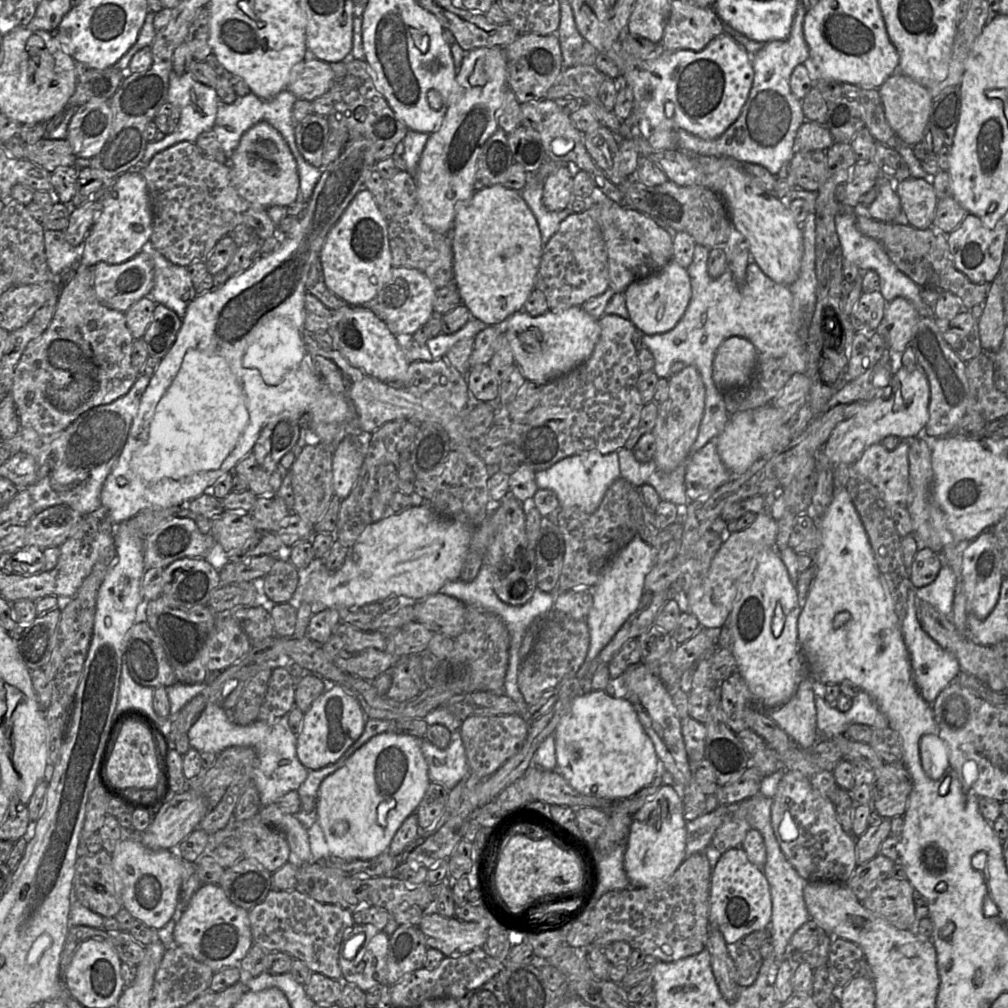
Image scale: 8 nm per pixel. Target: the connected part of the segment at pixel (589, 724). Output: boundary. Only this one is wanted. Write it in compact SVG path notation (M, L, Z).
M595 690L578 694L553 736L557 771L583 795L607 800L628 799L651 785L660 769L654 745L625 696L610 696Z

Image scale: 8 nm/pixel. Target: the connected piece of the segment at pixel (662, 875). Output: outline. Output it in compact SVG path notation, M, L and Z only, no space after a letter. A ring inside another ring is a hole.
M662 785L632 816L625 840L624 870L633 887L648 887L667 881L686 858L686 820L681 793Z

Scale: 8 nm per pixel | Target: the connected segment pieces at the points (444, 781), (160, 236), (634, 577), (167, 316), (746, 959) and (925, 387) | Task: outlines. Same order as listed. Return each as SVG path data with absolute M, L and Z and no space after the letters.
M459 730L451 732L449 745L441 750L427 739L420 739L421 752L428 764L430 782L451 790L469 774L465 748Z
M183 141L158 152L140 173L145 178L152 206L150 243L173 264L187 267L195 261L206 263L217 242L241 224L251 227L260 240L274 235L276 226L267 210L257 208L237 192L228 163L222 164L204 157L195 143Z
M637 534L633 540L614 558L599 583L593 587L593 605L586 617L589 627L590 645L586 658L575 674L576 681L586 677L591 662L601 650L611 641L623 626L625 621L640 607L644 593L644 582L647 574L655 565L656 551Z
M156 304L152 320L142 337L148 354L161 359L175 342L181 323L182 320L173 310Z
M741 942L728 945L728 951L734 961L737 983L748 987L756 980L763 958L758 949L750 949Z
M896 366L890 385L879 391L875 398L856 413L839 423L822 446L833 465L852 465L864 451L883 438L894 435L901 440L916 437L929 420L930 386L924 370Z

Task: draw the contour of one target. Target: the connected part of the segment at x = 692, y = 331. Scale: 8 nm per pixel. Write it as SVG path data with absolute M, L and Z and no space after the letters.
M695 245L693 260L687 268L691 282L691 297L677 325L663 334L642 335L643 347L654 357L653 371L658 378L670 378L671 365L680 361L685 365L695 366L704 383L704 414L690 456L708 442L714 442L723 432L729 419L724 394L716 387L712 376L715 353L724 340L733 336L747 339L760 356L782 360L785 367L791 371L791 375L804 373L809 362L804 332L798 332L792 320L793 301L789 286L776 283L767 277L753 261L747 266L742 285L736 283L729 268L720 277L713 279L707 271L709 253L709 248Z

